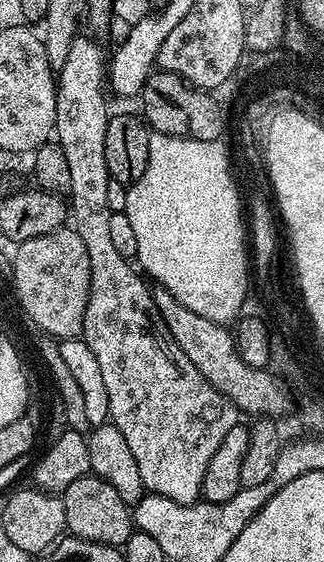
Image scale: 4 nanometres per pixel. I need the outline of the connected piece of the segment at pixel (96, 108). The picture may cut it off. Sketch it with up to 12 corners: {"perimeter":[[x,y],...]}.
{"perimeter":[[108,69],[57,70],[81,340],[151,493],[191,505],[240,410],[180,351],[112,243]]}

